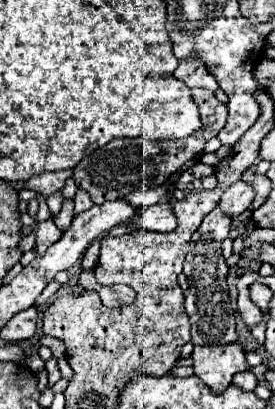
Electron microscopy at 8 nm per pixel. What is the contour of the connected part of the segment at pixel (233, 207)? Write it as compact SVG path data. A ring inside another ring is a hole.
M238 180L236 184L232 184L220 200L220 208L224 210L224 214L228 214L230 218L240 216L244 210L248 210L248 206L254 200L254 190L250 184Z

